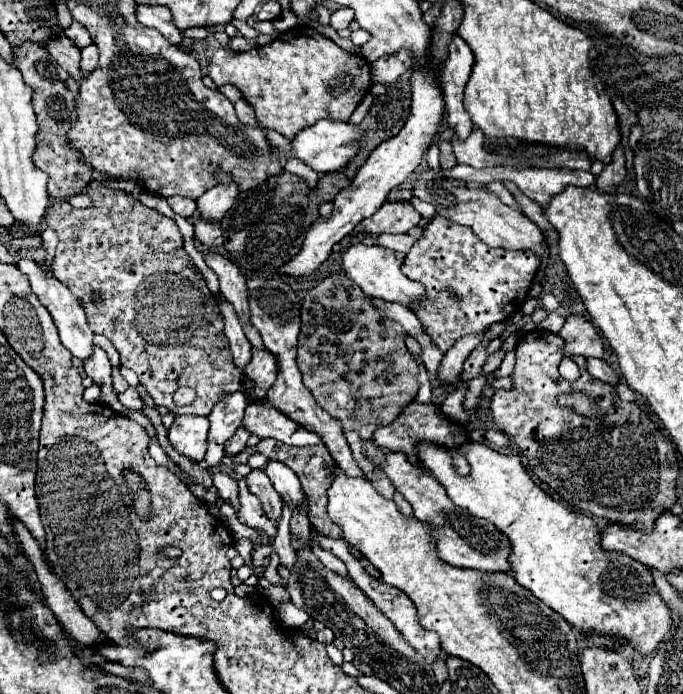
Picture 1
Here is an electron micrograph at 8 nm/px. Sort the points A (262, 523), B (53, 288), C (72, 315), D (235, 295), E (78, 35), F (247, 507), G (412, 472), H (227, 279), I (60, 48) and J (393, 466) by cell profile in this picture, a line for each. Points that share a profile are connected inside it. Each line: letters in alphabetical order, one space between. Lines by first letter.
A F
B C
D H
E
G J
I

